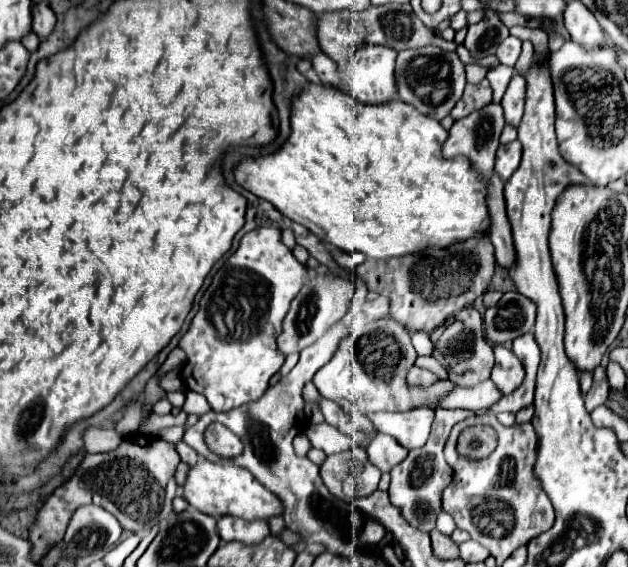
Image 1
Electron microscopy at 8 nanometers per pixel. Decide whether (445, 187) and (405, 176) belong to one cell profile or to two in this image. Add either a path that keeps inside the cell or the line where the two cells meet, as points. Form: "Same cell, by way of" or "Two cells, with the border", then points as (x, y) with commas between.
Same cell, by way of (445, 179), (433, 169)

